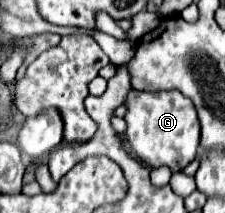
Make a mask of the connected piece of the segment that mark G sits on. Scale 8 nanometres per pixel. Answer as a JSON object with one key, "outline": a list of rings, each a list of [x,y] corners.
{"outline":[[[133,90],[125,96],[125,140],[133,154],[149,168],[167,166],[171,172],[181,172],[191,160],[197,158],[199,148],[199,118],[195,106],[179,90],[167,92],[141,92]]]}

